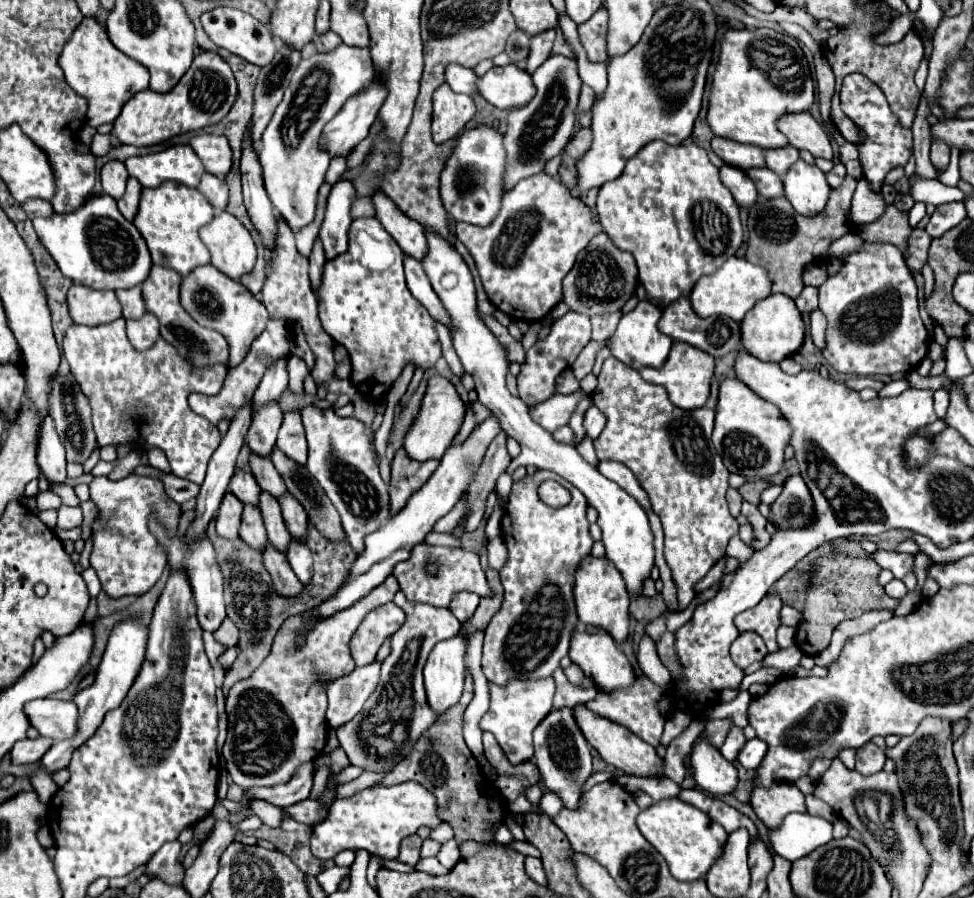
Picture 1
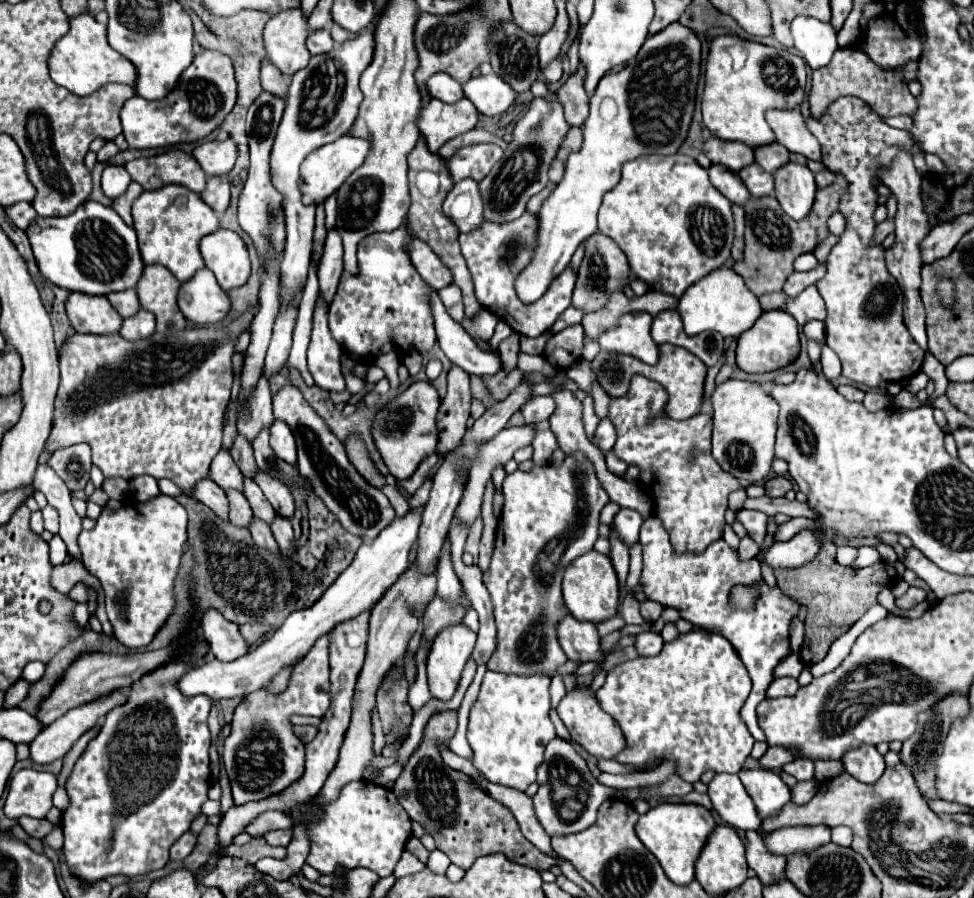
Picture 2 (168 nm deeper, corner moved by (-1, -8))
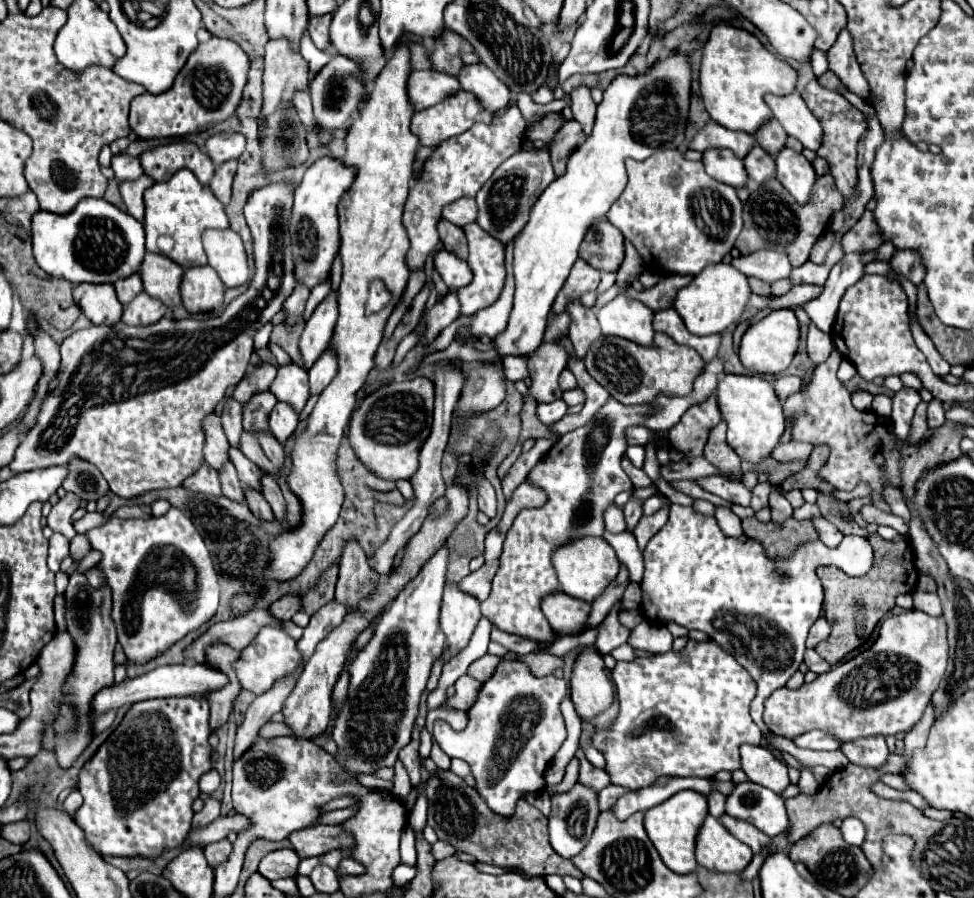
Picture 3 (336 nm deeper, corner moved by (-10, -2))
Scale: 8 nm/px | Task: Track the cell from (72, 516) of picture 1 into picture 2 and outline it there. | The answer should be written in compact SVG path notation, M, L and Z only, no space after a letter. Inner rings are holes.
M164 494L146 504L138 502L136 508L130 504L116 512L104 508L96 528L80 532L83 564L100 580L114 636L126 648L148 646L174 612L174 582L186 540L186 510Z

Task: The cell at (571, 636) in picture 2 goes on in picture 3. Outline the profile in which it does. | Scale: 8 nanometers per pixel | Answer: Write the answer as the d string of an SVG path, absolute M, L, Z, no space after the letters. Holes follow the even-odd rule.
M563 592L547 596L541 604L551 628L563 636L577 636L585 630L585 622L591 614L591 606L583 600L571 598Z

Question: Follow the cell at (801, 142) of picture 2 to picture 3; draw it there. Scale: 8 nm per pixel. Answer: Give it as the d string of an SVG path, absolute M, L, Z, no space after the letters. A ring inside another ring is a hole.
M793 92L787 96L767 94L765 104L771 108L773 116L779 120L783 130L789 136L797 138L805 148L817 150L821 146L823 130L799 92Z

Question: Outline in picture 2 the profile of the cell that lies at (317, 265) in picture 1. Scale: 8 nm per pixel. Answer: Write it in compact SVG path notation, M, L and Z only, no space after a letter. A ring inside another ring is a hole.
M322 298L316 302L314 310L314 328L312 328L312 340L308 346L308 372L312 374L316 386L322 390L344 390L344 376L340 372L340 356L342 348L332 338L328 328L328 308L324 306Z

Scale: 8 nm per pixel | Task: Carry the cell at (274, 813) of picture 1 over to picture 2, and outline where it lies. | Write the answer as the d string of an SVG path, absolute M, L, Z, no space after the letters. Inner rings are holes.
M280 830L280 832L268 832L264 836L264 840L270 846L288 846L292 840L292 830Z

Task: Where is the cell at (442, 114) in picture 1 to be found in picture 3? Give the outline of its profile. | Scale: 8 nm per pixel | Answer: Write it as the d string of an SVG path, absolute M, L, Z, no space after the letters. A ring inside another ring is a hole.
M459 90L459 92L455 92L447 102L439 102L439 104L435 104L435 106L431 106L431 108L425 108L425 110L415 112L413 118L411 118L411 132L419 138L419 142L421 142L423 146L437 148L437 146L439 146L441 142L445 142L447 138L463 134L465 130L469 130L469 128L471 128L473 124L477 124L477 122L485 122L485 124L493 122L491 118L493 118L493 114L487 112L487 110L481 106L481 102L477 100L475 94L465 92L465 90Z

